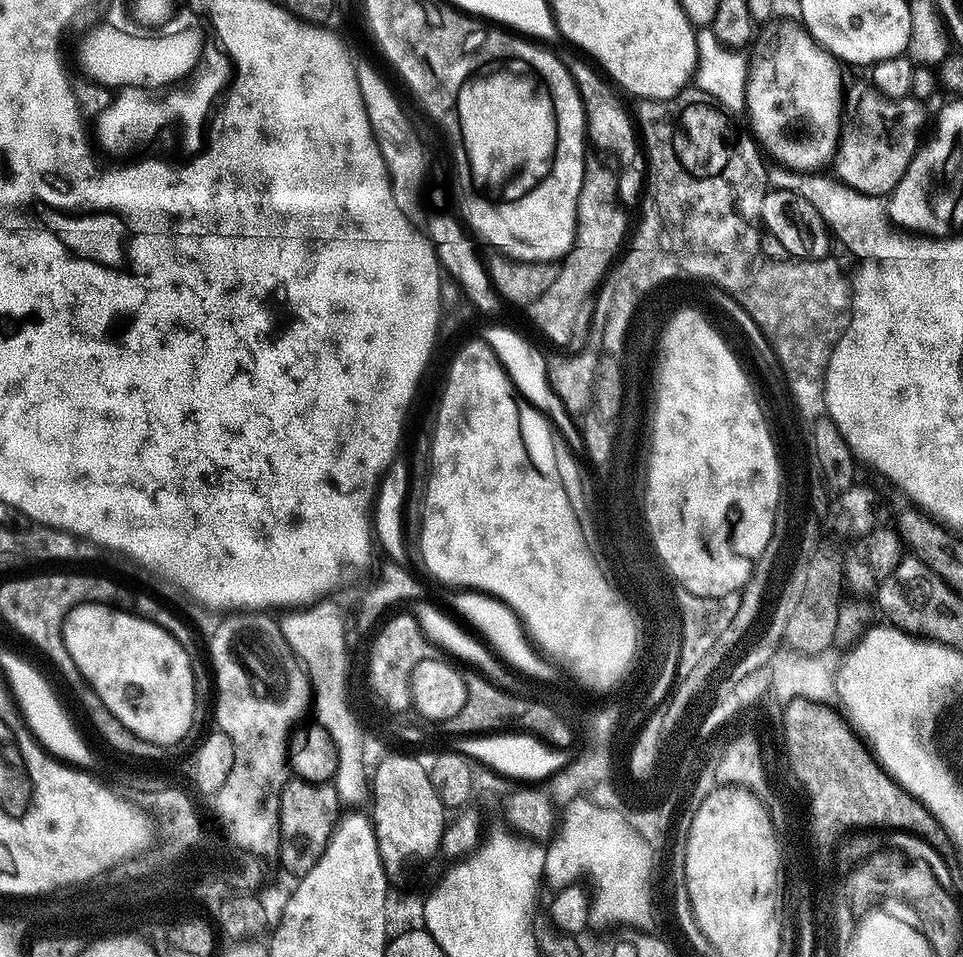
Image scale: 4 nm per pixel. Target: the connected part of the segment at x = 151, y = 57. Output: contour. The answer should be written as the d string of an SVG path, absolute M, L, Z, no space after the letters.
M178 14L172 24L172 32L166 38L158 40L136 40L136 38L126 38L124 34L112 30L103 22L96 24L97 28L92 28L80 40L80 64L84 67L84 72L89 76L89 81L112 80L112 88L115 84L160 84L160 80L172 80L172 76L180 76L192 60L196 60L196 48L200 48L200 38L192 40L192 30L184 30L178 34Z

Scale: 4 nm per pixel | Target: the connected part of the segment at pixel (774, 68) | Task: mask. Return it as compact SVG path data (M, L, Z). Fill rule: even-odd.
M781 18L773 19L771 22L763 25L755 33L754 39L750 45L750 55L747 57L748 63L748 80L745 83L745 105L748 110L748 120L750 131L759 147L763 149L769 157L773 156L777 161L777 165L783 166L793 172L806 172L809 174L815 173L823 164L831 165L835 161L842 137L842 120L840 124L840 115L845 115L846 104L844 108L844 76L840 73L842 69L841 61L832 56L826 49L818 43L813 36L804 29L803 24L792 20L780 20Z

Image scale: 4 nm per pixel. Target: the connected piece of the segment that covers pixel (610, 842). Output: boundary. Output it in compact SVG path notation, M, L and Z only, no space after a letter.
M572 798L565 803L558 816L554 835L547 841L544 850L544 880L559 890L575 885L585 876L592 883L590 889L590 920L600 928L612 928L621 924L627 930L634 930L637 924L644 924L644 900L648 900L648 848L636 840L632 828L624 819L609 813L590 810L590 799Z

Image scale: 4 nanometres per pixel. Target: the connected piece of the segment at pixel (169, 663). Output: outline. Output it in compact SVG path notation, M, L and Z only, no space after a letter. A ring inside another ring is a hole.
M79 604L64 619L64 645L70 650L74 666L106 702L106 710L138 738L150 745L176 744L183 741L196 716L196 676L192 673L193 657L162 626L150 618L106 604Z

